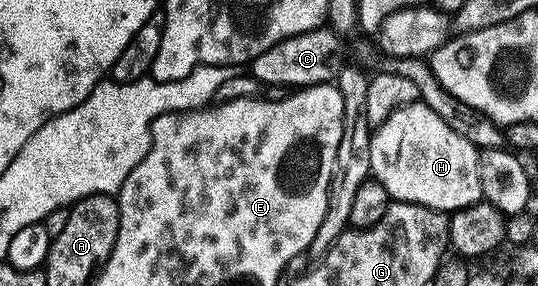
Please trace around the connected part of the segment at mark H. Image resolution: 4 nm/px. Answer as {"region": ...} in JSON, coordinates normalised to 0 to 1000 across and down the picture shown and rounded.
{"region":[[[771,353],[766,367],[757,367],[740,388],[732,388],[732,402],[725,402],[725,416],[717,416],[717,430],[697,441],[695,462],[690,469],[690,486],[690,615],[697,622],[697,629],[706,633],[710,640],[710,654],[717,654],[721,685],[730,706],[753,703],[764,717],[790,717],[796,731],[846,738],[849,731],[864,731],[866,724],[883,717],[887,703],[898,692],[900,671],[896,668],[896,626],[888,626],[888,570],[892,566],[892,538],[885,510],[875,507],[866,486],[859,486],[859,472],[851,472],[851,458],[844,458],[844,444],[836,444],[836,430],[829,430],[829,416],[822,416],[822,402],[807,402],[807,388],[799,388],[799,374],[792,374],[786,353]]]}

